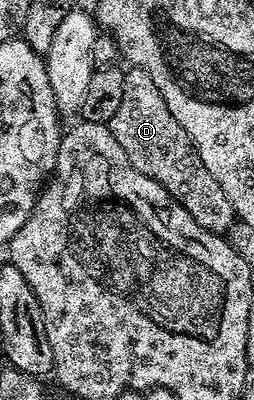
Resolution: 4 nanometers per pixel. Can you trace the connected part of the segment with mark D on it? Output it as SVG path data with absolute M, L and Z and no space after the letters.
M137 66L124 70L122 84L122 105L118 112L107 122L114 132L114 140L122 144L122 152L142 172L142 176L150 176L150 180L158 180L182 208L202 228L215 234L227 235L237 221L234 204L230 204L230 196L222 192L222 184L206 172L206 164L202 164L202 156L198 156L195 144L186 136L186 128L170 116L170 108L166 108L166 100L162 100L162 92L154 85L150 72L142 72Z

